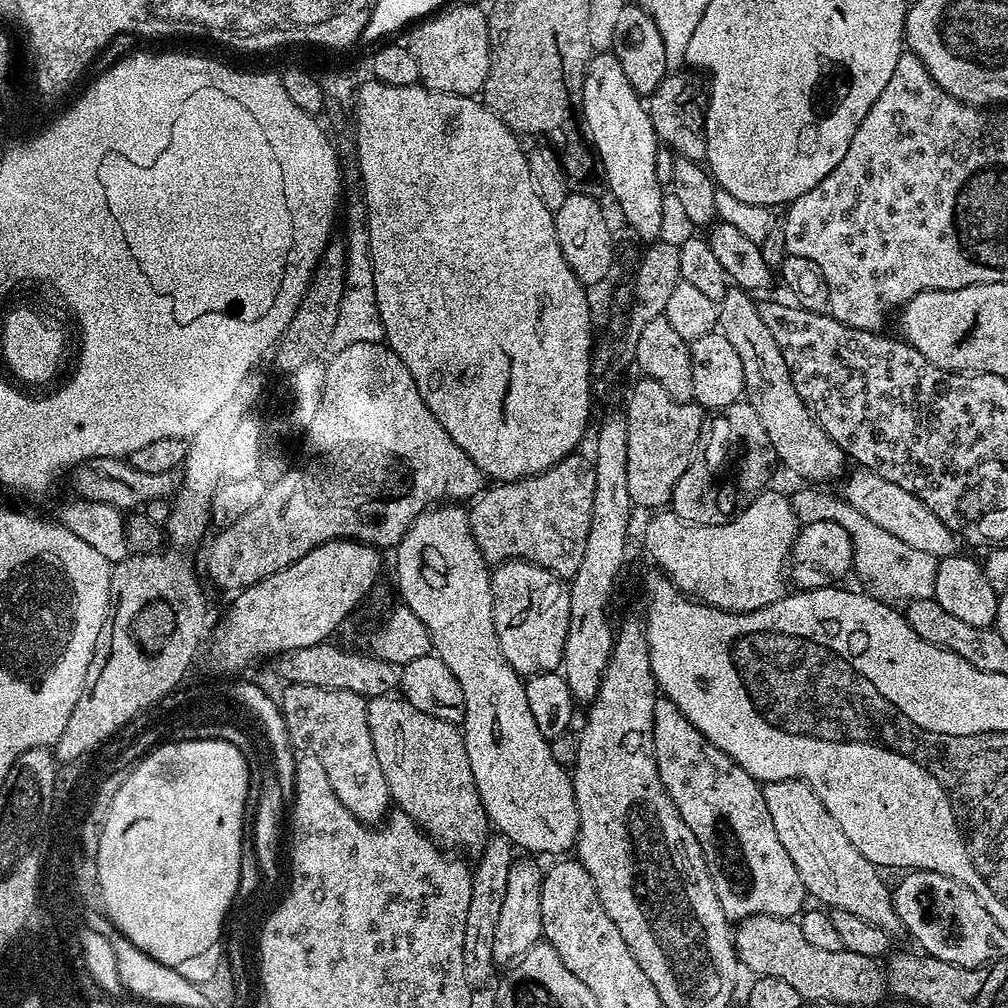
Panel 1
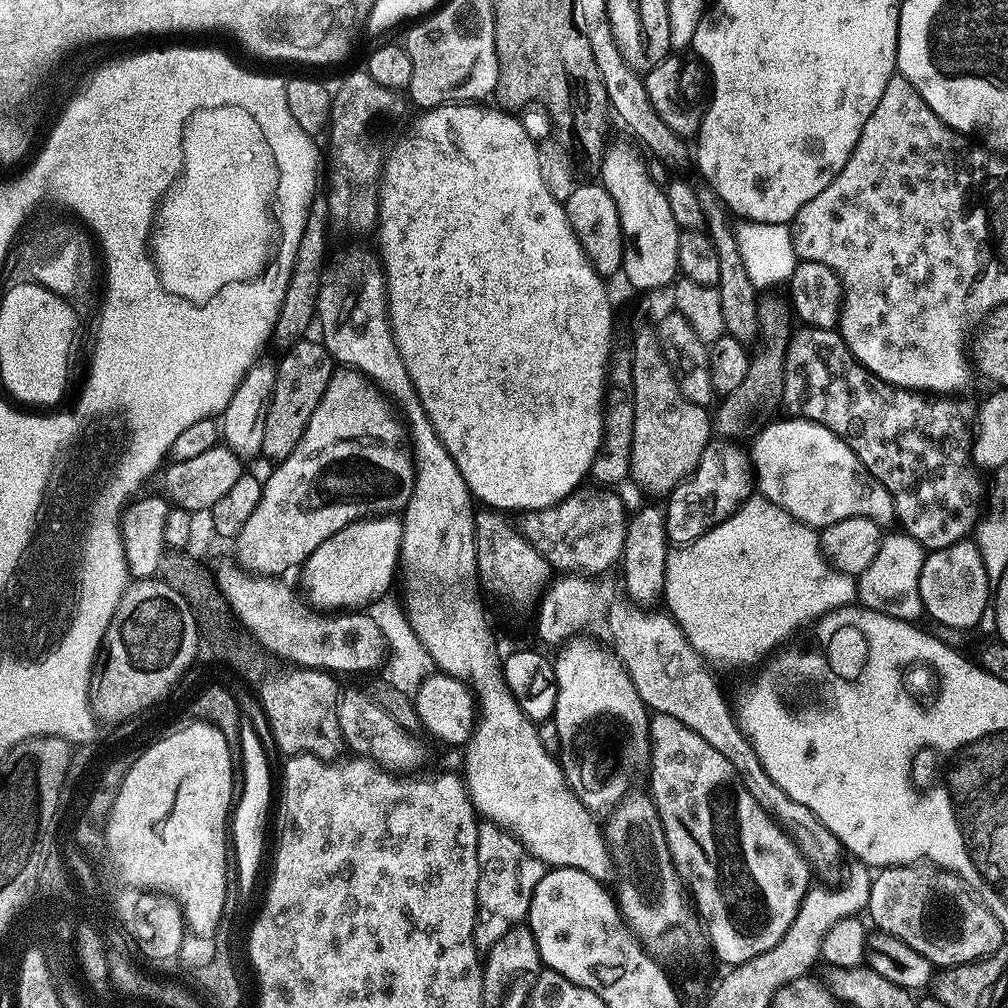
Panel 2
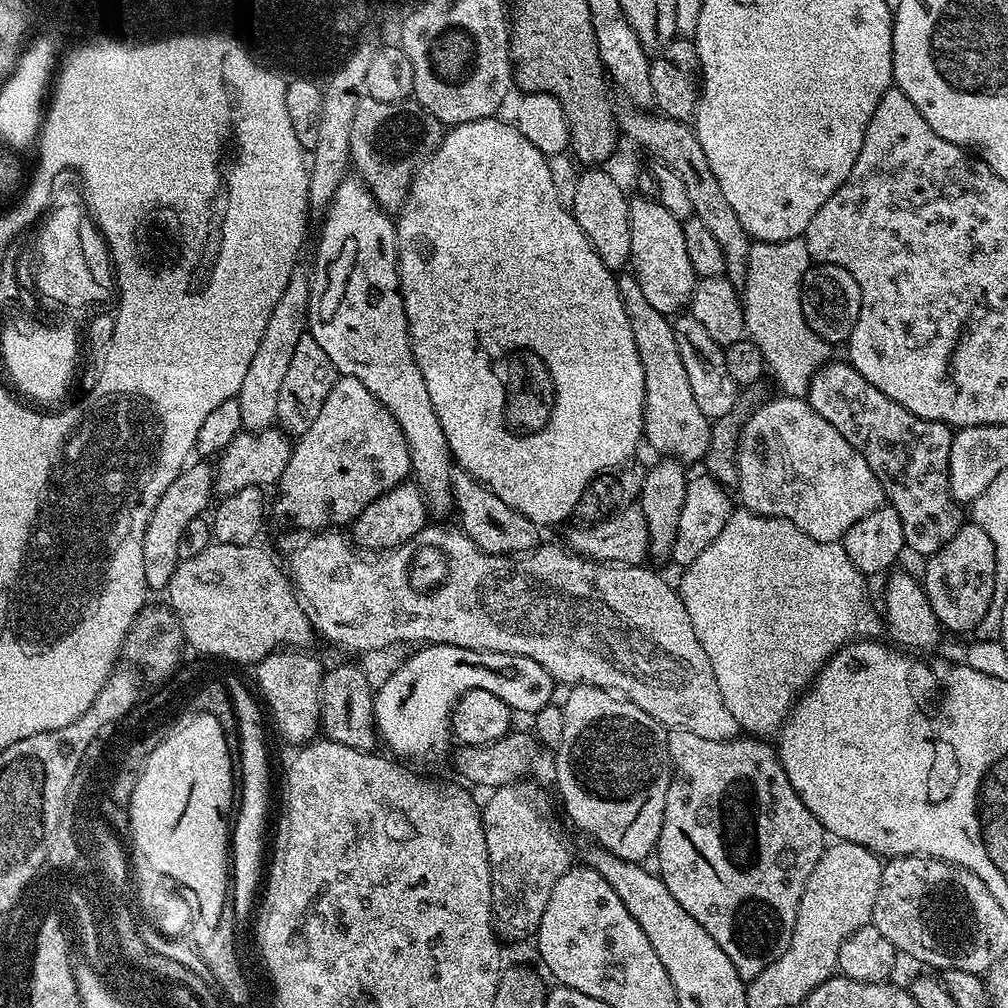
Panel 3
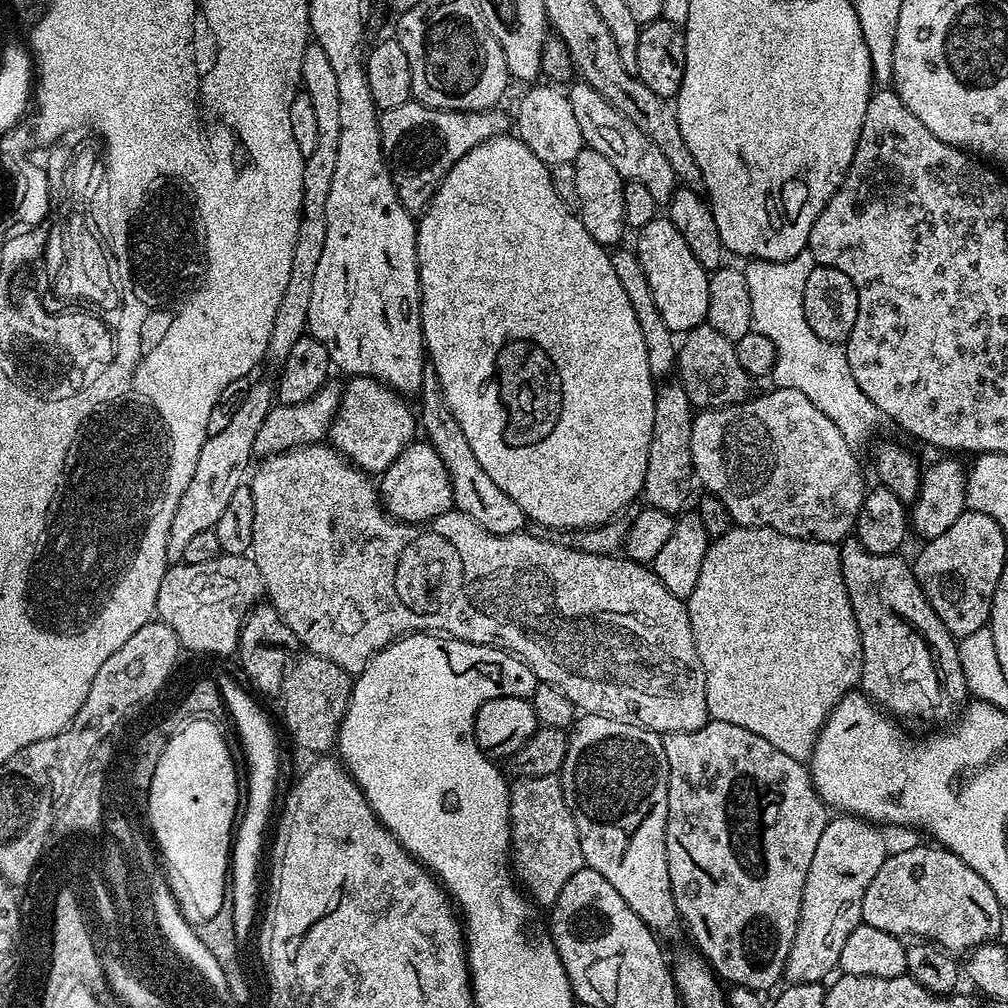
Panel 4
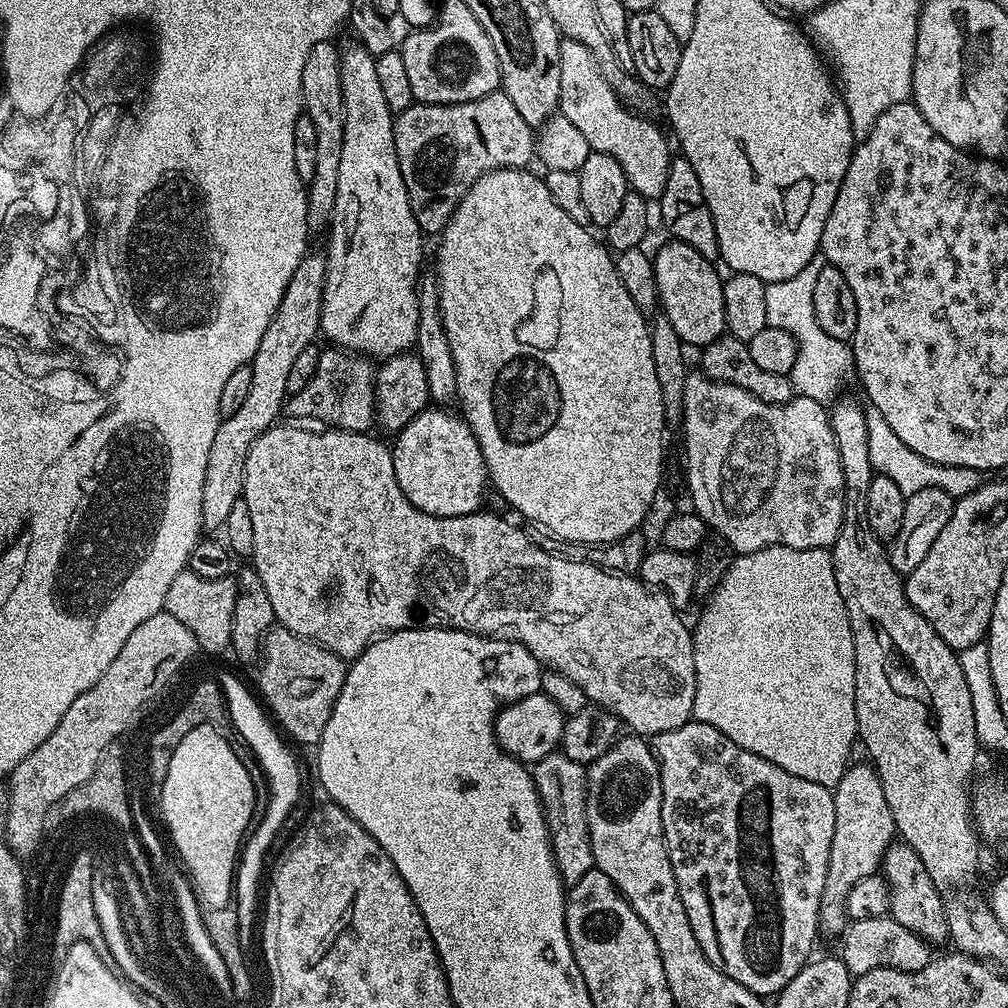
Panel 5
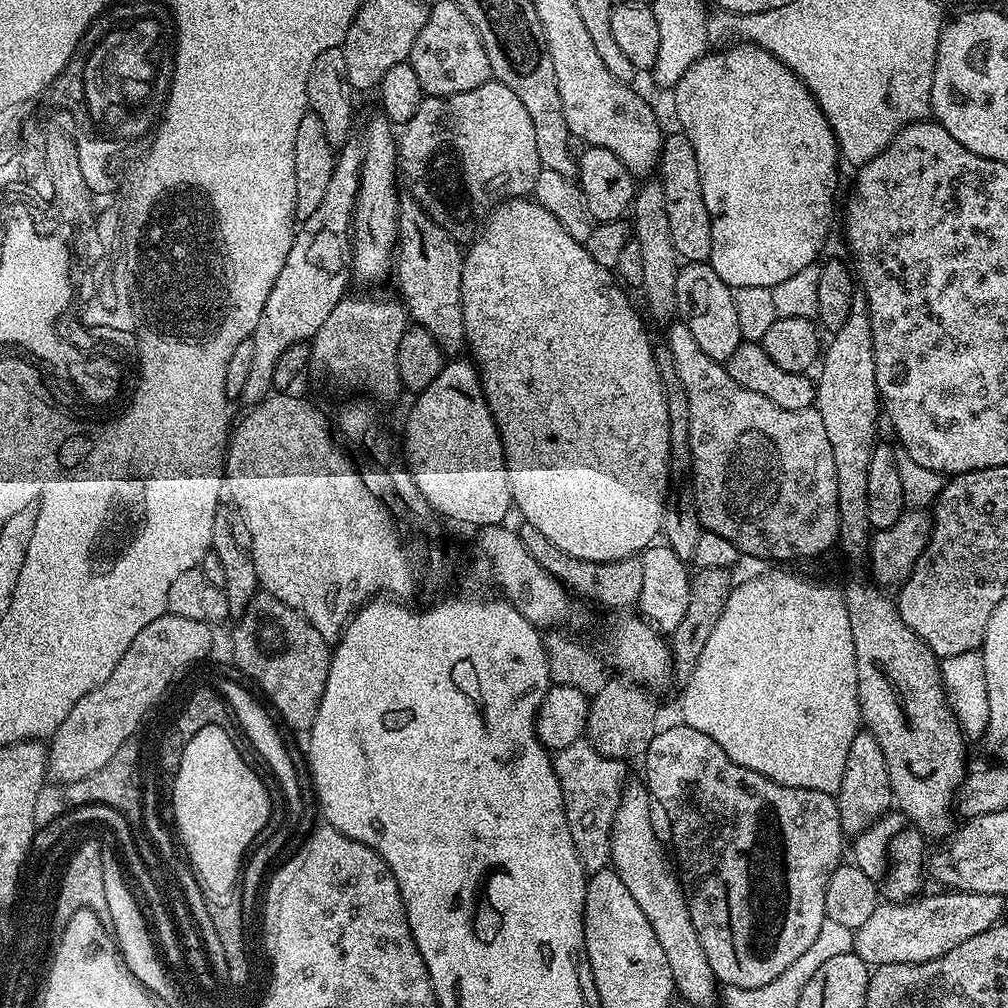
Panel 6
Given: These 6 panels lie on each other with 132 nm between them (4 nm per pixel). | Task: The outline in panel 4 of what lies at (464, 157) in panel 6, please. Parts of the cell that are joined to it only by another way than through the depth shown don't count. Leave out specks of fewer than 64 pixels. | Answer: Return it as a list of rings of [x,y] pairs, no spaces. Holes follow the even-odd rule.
[[[409,102],[380,112],[380,145],[396,193],[405,210],[419,214],[428,206],[444,175],[474,146],[492,136],[507,133],[510,120],[500,110],[487,112],[451,112]]]

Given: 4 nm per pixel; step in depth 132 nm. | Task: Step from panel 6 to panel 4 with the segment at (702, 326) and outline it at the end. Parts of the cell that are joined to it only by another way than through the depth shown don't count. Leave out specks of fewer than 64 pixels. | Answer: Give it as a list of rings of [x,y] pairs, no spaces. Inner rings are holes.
[[[657,218],[639,229],[637,236],[640,237],[634,243],[634,251],[642,262],[642,270],[646,270],[646,282],[650,282],[650,294],[654,294],[654,306],[658,306],[662,322],[674,334],[689,332],[705,323],[710,306],[710,272],[694,258],[690,246],[686,246],[686,238],[678,234],[678,226],[670,219]]]

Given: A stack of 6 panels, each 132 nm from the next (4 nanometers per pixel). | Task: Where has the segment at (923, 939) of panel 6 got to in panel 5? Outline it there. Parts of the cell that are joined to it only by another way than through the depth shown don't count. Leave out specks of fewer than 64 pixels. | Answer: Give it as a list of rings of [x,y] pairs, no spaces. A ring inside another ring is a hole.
[[[891,915],[851,921],[839,937],[838,943],[840,943],[838,958],[853,977],[883,968],[903,972],[922,970],[922,966],[926,966],[930,959],[929,944],[914,930],[908,930],[906,926],[894,922]]]

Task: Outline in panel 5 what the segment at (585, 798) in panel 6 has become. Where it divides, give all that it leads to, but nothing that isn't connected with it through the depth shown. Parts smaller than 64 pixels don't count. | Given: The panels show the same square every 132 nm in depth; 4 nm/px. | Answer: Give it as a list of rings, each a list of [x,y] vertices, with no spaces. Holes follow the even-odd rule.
[[[557,750],[542,758],[531,769],[532,781],[540,791],[540,800],[545,809],[564,808],[564,812],[551,813],[548,816],[548,826],[552,838],[552,854],[567,885],[572,885],[583,874],[595,867],[590,846],[588,823],[584,817],[584,797],[588,790],[588,777],[585,765],[566,758]]]

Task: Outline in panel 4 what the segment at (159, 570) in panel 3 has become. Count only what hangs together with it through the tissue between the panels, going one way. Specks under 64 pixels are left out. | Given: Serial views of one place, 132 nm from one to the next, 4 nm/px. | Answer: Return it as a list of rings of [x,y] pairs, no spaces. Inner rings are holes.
[[[253,383],[240,405],[236,407],[236,413],[230,418],[226,430],[221,430],[220,433],[209,436],[204,441],[202,450],[198,454],[198,466],[194,466],[194,476],[190,478],[190,482],[174,510],[174,518],[170,522],[169,561],[179,561],[183,557],[180,555],[195,542],[196,536],[202,535],[203,532],[208,534],[213,531],[219,516],[229,505],[234,490],[238,489],[245,479],[244,467],[247,466],[248,459],[253,459],[252,447],[256,431],[258,426],[262,426],[266,414],[273,407],[273,385],[271,383],[269,385]]]

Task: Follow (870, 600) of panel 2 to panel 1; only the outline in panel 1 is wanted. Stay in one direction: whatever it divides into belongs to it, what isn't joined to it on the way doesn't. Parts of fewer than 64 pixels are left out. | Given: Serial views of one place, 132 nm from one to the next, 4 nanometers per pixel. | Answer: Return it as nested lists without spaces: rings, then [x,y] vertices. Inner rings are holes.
[[[800,486],[789,500],[799,525],[813,524],[823,520],[834,521],[842,526],[851,536],[853,552],[853,571],[868,586],[871,595],[878,595],[885,602],[911,602],[921,599],[922,594],[931,594],[934,590],[937,557],[926,554],[922,550],[914,550],[906,546],[894,534],[886,534],[882,526],[877,526],[870,518],[855,510],[839,495],[822,492],[816,486]]]

